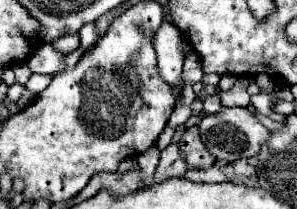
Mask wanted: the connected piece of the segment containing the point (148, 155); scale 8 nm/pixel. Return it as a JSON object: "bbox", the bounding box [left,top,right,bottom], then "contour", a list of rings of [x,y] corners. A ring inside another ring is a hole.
{"bbox":[138,146,160,188],"contour":[[[152,146],[150,150],[142,152],[138,156],[138,164],[140,164],[140,176],[142,176],[142,182],[140,186],[142,188],[150,188],[154,184],[154,170],[158,166],[158,160],[160,160],[160,150],[156,146]]]}

